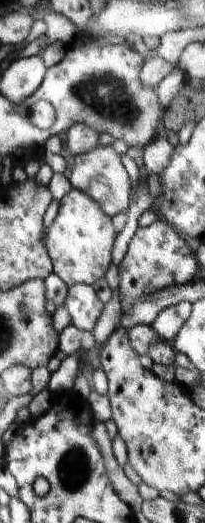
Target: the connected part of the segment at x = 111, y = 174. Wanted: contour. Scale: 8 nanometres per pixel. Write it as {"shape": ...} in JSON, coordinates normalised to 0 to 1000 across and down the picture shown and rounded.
{"shape":[[[541,277],[473,281],[463,289],[444,289],[424,296],[366,300],[366,319],[337,331],[337,342],[366,361],[434,369],[434,377],[454,384],[473,384],[512,400],[512,411],[532,411],[532,415],[561,415],[561,411],[639,400],[639,377],[649,377],[659,354],[639,354],[649,346],[590,308],[590,293],[571,293]]]}

